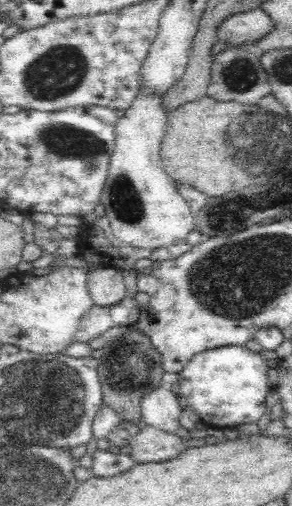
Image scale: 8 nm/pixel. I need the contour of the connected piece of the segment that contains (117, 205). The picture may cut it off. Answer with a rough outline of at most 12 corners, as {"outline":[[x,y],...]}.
{"outline":[[141,71],[100,202],[119,241],[156,251],[194,216],[160,167],[165,95]]}

